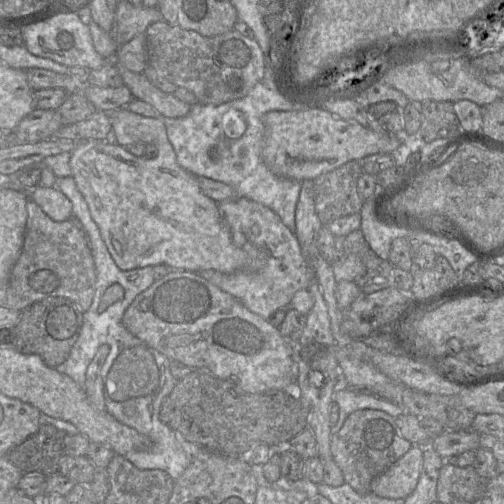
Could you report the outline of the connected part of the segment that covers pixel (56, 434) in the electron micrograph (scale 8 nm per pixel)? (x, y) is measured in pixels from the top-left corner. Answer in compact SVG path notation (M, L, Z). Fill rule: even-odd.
M42 423L34 434L10 449L5 458L23 474L59 474L59 460L64 455L67 433L51 424Z

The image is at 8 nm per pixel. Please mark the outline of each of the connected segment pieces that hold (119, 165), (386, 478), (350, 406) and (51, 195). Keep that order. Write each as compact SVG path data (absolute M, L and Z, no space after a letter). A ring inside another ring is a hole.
M126 107L107 113L111 125L108 140L88 140L72 151L70 168L76 186L86 201L90 215L119 269L133 270L146 266L167 265L174 270L197 272L212 269L222 273L254 270L254 258L235 246L225 225L217 202L207 197L197 183L197 176L179 166L170 144L162 117L152 118ZM132 143L151 143L158 153L155 158L134 156L126 146Z
M412 445L400 459L371 482L371 492L390 499L405 499L416 488L423 462L424 449Z
M342 379L337 381L335 385L333 401L339 406L339 417L337 422L332 426L332 434L337 432L344 424L346 418L356 410L382 410L394 418L405 413L396 403L379 398L366 391L350 388L342 382Z
M40 185L34 188L32 200L56 222L73 218L73 207L70 200L57 187L45 188Z

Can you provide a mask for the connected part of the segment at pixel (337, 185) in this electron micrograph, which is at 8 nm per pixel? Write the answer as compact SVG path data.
M351 160L342 166L321 174L314 180L314 205L322 225L347 215L360 213L363 199L358 193L357 181L363 174L361 160Z

